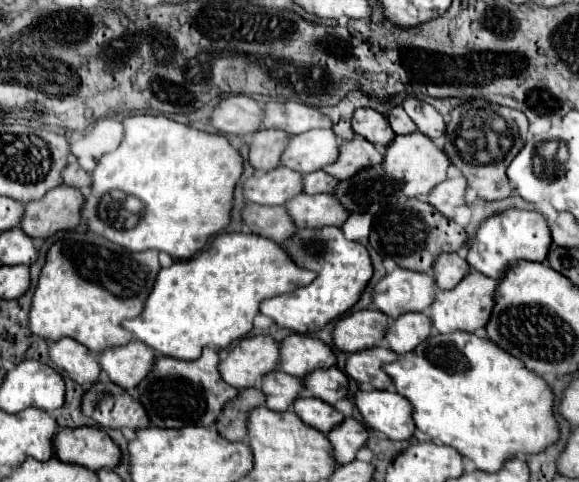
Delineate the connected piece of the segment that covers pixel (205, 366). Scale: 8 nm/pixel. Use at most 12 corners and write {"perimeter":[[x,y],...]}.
{"perimeter":[[218,353],[156,357],[136,387],[156,427],[212,427],[238,389]]}

